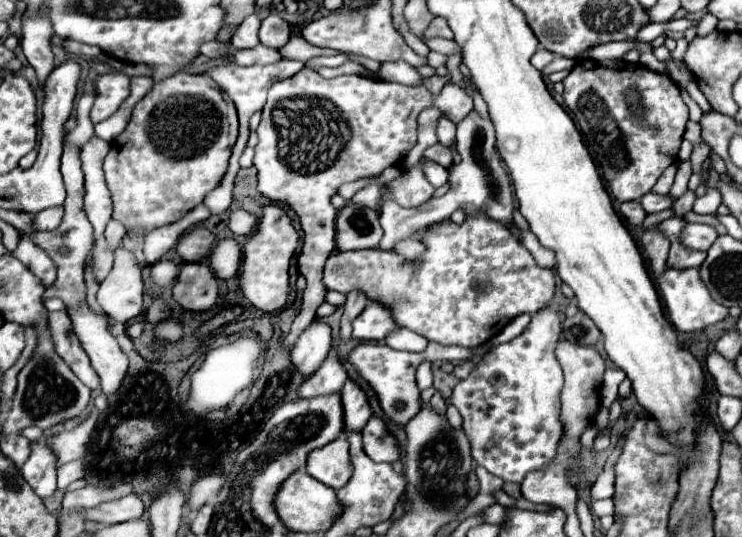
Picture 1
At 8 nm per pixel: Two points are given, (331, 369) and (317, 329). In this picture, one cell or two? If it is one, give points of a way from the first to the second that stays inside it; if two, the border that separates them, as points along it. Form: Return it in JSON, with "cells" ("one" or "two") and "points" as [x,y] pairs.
{"cells":"two","points":[[304,378],[317,372],[317,369],[327,358],[334,342]]}

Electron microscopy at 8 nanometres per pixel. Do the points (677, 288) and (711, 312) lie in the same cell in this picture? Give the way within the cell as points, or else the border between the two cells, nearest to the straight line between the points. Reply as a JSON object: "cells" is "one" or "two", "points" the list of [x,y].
{"cells":"one","points":[[695,297]]}

